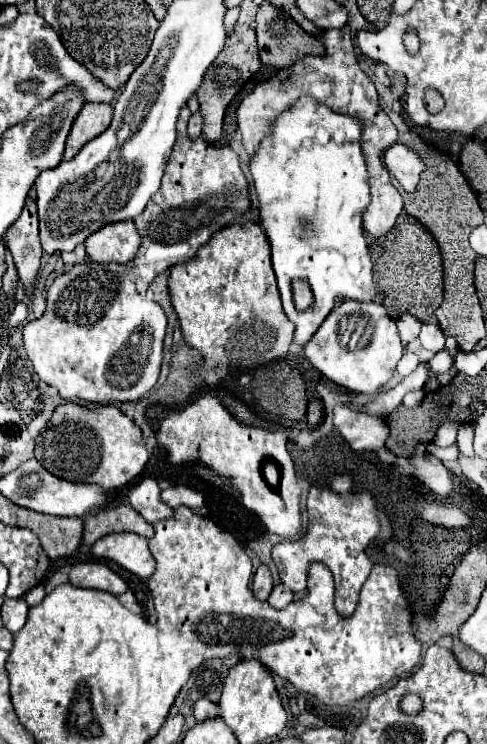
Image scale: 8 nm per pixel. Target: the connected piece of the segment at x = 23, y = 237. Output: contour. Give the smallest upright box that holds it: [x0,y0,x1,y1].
[5,200,41,296]

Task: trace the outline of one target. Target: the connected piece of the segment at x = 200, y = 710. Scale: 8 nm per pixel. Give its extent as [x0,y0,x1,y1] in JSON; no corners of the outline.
[193,698,219,722]

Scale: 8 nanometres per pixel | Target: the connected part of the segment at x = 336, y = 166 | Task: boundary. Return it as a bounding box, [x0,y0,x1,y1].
[251,98,375,352]

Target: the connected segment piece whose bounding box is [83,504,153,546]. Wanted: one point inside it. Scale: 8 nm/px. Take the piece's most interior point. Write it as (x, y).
(122, 518)

